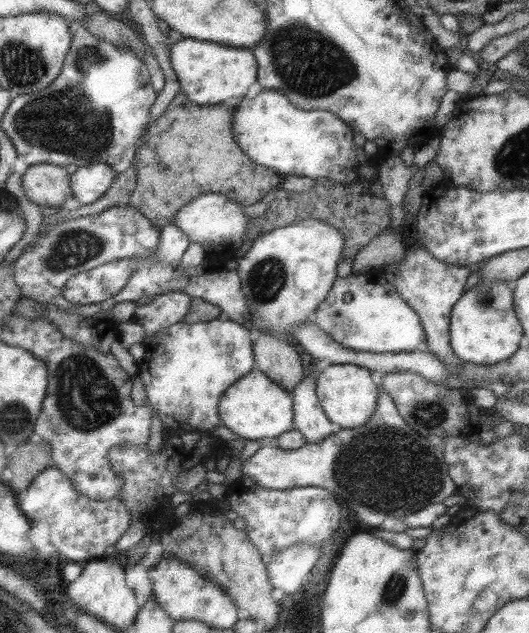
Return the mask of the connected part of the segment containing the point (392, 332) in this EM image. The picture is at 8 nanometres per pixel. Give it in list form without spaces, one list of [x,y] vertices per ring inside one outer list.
[[[379,272],[352,273],[344,278],[336,278],[326,300],[320,303],[314,315],[316,319],[313,323],[346,349],[375,354],[402,353],[425,343],[419,315]]]

